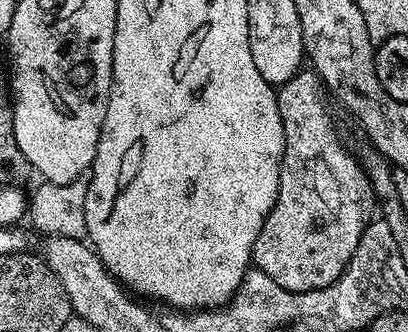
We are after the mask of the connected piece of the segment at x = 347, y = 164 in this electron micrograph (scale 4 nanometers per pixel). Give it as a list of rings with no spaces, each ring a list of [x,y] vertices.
[[[312,70],[296,72],[286,84],[280,85],[276,89],[276,93],[279,118],[283,122],[283,134],[285,135],[283,162],[279,170],[279,194],[275,198],[275,206],[271,210],[271,214],[267,214],[267,218],[263,222],[263,230],[259,230],[259,238],[255,238],[253,243],[252,263],[255,265],[256,271],[267,274],[267,278],[271,278],[271,282],[275,282],[292,292],[310,292],[316,288],[326,288],[328,284],[341,277],[347,262],[351,262],[351,254],[355,254],[355,246],[359,246],[359,238],[363,238],[363,230],[367,230],[369,223],[375,219],[375,197],[371,182],[364,170],[361,169],[361,163],[357,161],[357,157],[353,155],[347,144],[341,141],[341,136],[337,133],[336,126],[333,125],[333,116],[329,113],[328,102],[325,101],[327,92],[317,73]]]

